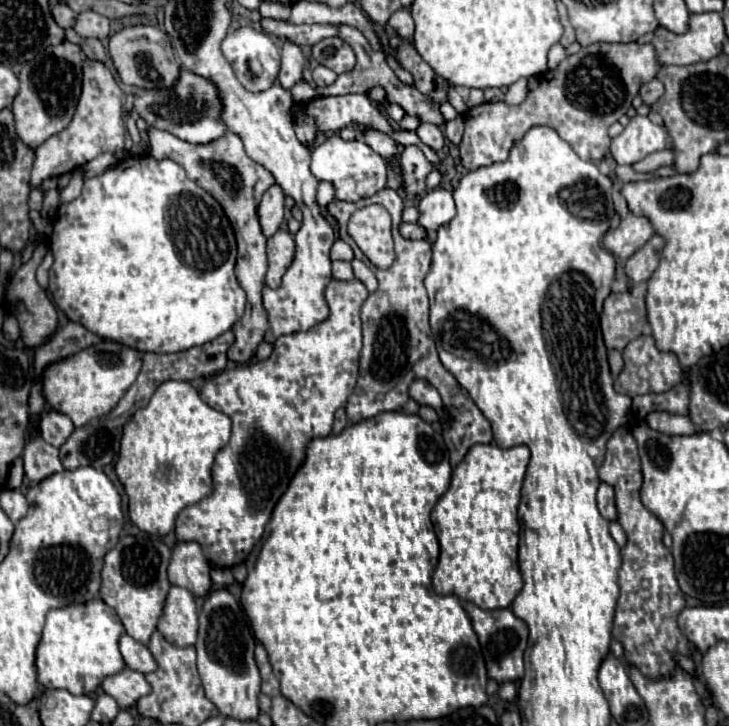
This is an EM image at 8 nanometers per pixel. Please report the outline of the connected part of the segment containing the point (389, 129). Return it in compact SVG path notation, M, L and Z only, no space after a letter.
M347 94L317 98L317 100L311 100L307 106L309 106L309 114L313 114L313 118L317 118L317 126L321 126L321 132L325 132L325 130L341 130L341 128L345 128L345 126L349 126L349 124L355 124L355 126L359 124L359 126L375 128L375 130L381 130L381 132L390 135L391 138L403 146L416 145L422 150L431 163L439 163L437 153L423 144L415 131L396 130L391 121L387 120L387 118L369 102L369 98L367 98L366 94Z

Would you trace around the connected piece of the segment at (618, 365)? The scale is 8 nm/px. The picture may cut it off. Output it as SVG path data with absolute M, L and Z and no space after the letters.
M611 350L611 352L609 352L609 366L611 366L613 378L617 378L619 372L623 370L623 356L621 356L619 350Z

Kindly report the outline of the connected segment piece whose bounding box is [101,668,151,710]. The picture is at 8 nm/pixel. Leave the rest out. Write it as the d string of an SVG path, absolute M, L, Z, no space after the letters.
M123 668L119 674L105 678L101 688L117 700L121 710L131 708L141 696L151 692L151 686L145 680L145 676L131 668Z

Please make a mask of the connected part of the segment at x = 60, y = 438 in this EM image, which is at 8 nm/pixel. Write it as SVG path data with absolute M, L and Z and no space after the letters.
M49 410L45 418L41 418L41 436L55 448L59 448L61 442L65 442L65 438L73 432L73 428L75 428L73 422L57 410Z

